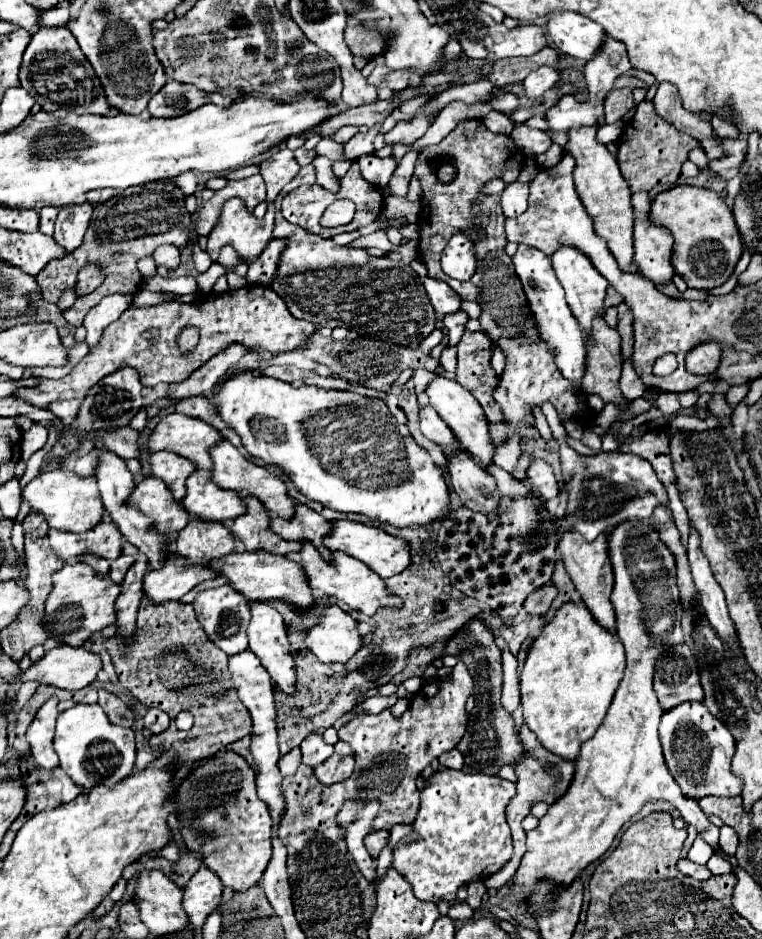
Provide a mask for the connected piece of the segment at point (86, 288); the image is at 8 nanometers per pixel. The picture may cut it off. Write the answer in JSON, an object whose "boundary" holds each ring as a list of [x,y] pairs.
{"boundary":[[[86,264],[86,268],[82,268],[78,272],[76,294],[86,296],[86,294],[94,292],[102,282],[104,282],[104,270],[98,264]]]}

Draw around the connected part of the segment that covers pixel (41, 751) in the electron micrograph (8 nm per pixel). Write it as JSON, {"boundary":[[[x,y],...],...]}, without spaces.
{"boundary":[[[52,696],[36,714],[26,732],[26,742],[32,746],[32,756],[44,770],[58,768],[58,754],[54,752],[54,724],[58,716],[58,698]]]}

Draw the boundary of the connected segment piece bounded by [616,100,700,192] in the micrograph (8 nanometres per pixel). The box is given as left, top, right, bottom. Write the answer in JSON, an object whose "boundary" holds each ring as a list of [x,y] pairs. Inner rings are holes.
{"boundary":[[[646,100],[638,104],[636,116],[626,124],[618,142],[620,146],[618,146],[616,160],[632,192],[652,190],[658,184],[674,184],[676,178],[680,176],[682,164],[688,160],[688,152],[692,148],[700,148],[698,140],[674,130],[672,124],[668,124],[664,118],[656,114],[654,104]]]}

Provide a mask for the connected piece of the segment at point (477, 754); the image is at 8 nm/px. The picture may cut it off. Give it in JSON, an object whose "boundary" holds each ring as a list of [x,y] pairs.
{"boundary":[[[472,620],[466,628],[462,628],[446,646],[444,654],[456,654],[470,670],[474,678],[474,696],[476,704],[470,712],[470,722],[464,738],[456,746],[470,768],[482,774],[498,776],[500,768],[510,764],[516,766],[524,756],[524,746],[518,738],[518,730],[514,724],[514,718],[510,712],[502,708],[500,696],[502,696],[502,654],[494,644],[494,636],[488,626],[484,626],[480,620]]]}

